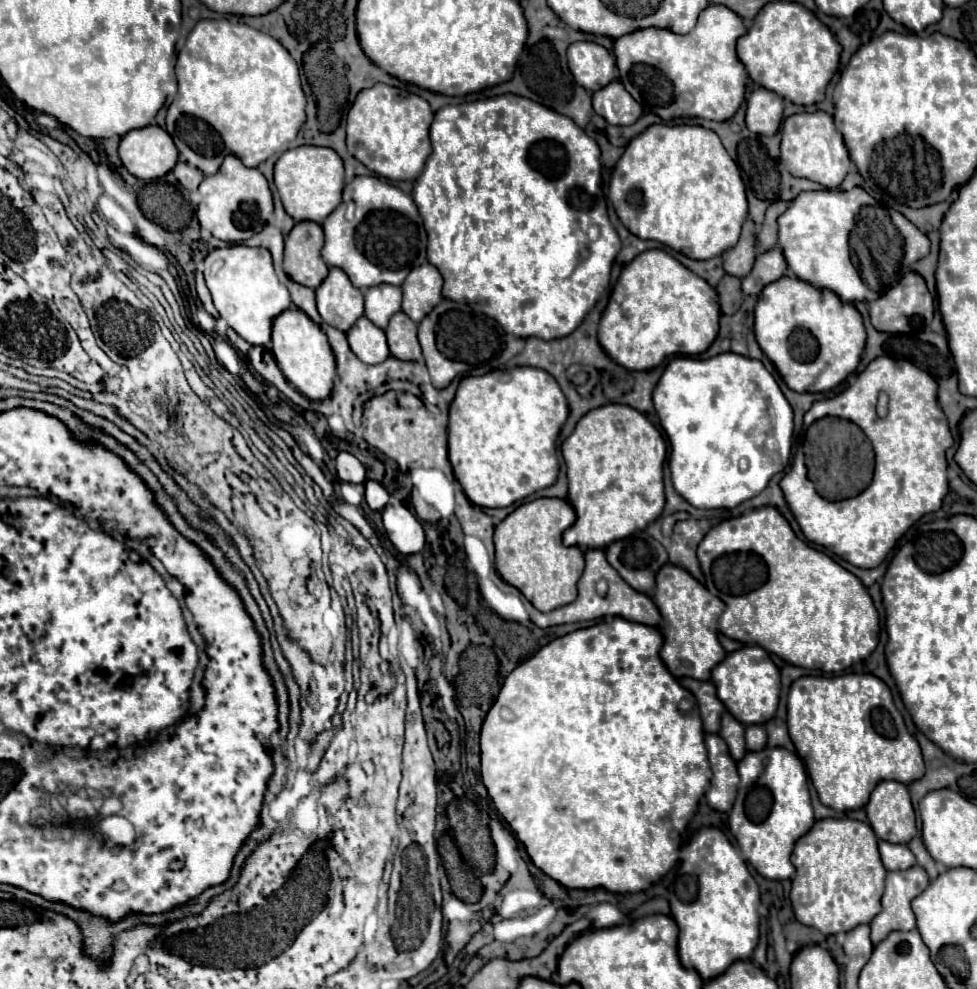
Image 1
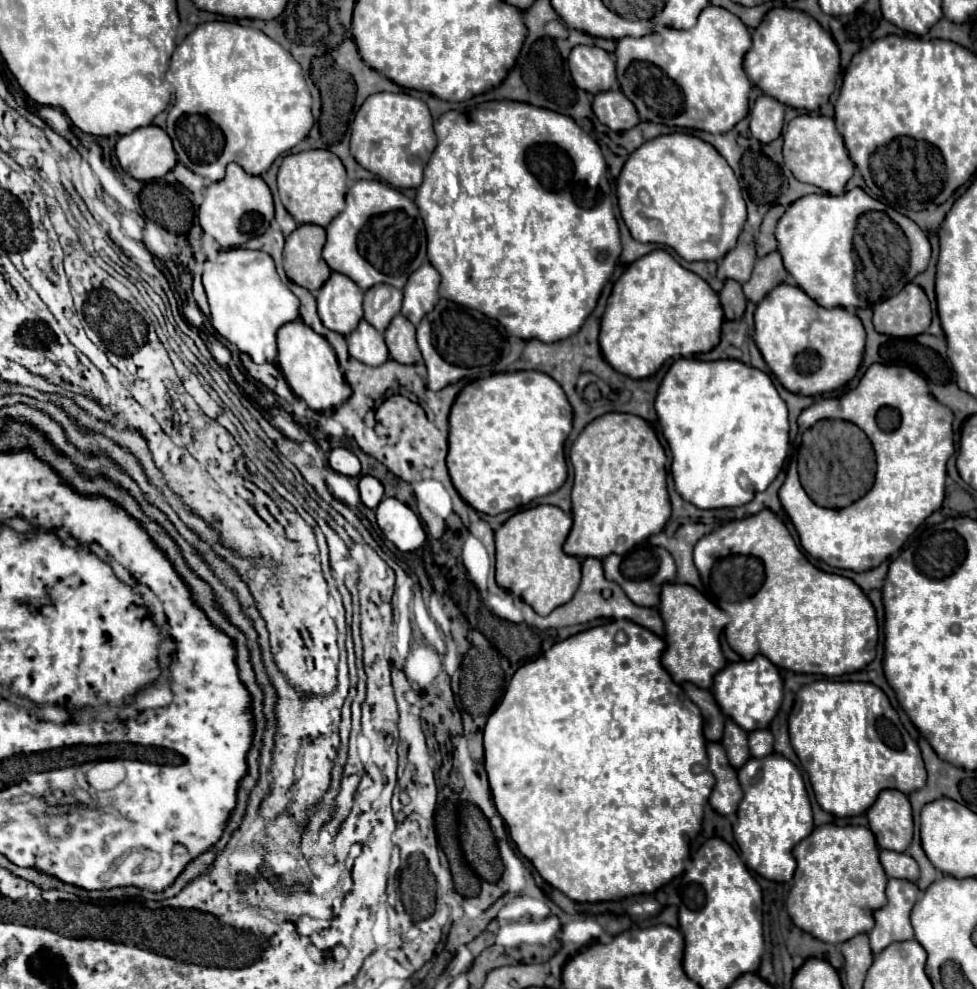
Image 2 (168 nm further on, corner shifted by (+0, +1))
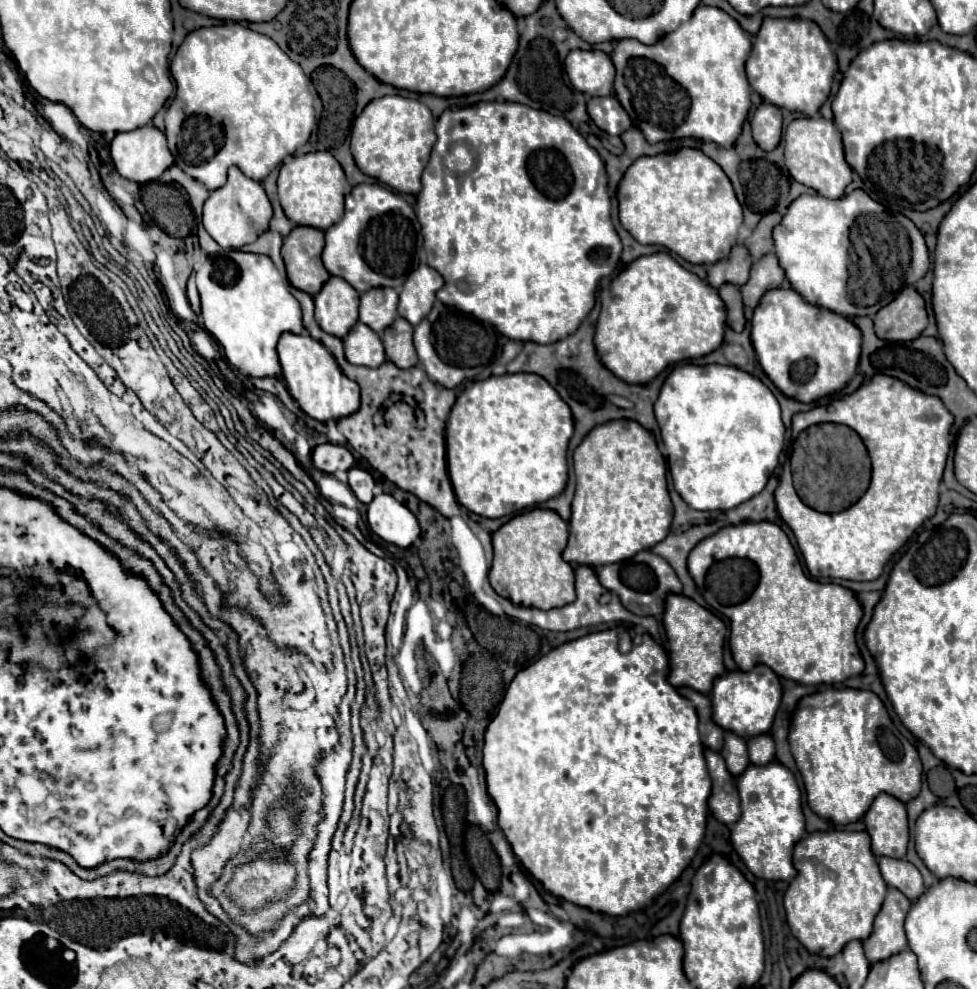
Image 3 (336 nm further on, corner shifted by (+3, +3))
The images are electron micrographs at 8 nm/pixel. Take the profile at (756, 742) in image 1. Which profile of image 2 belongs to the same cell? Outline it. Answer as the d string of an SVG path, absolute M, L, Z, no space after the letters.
M755 730L749 734L749 748L753 758L763 758L773 752L773 734L769 730Z

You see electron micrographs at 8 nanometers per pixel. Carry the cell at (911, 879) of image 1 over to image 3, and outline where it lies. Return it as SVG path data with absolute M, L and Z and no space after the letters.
M888 888L886 900L874 920L874 932L864 940L864 952L872 964L894 956L908 946L904 918L910 904L912 902L900 890Z

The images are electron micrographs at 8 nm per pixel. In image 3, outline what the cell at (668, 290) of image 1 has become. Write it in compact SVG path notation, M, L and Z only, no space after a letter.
M656 252L636 258L612 280L610 298L602 306L600 318L596 322L596 354L602 364L620 380L628 384L646 384L670 364L700 358L716 350L724 336L724 322L726 308L718 292L710 284L700 280L694 272L682 268L670 254Z

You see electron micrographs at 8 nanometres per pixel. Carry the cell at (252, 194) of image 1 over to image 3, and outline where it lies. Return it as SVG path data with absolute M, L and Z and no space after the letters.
M236 166L228 170L226 184L210 192L208 200L204 202L204 212L202 212L202 224L206 232L222 248L240 248L244 244L254 242L264 230L268 230L270 218L272 218L272 206L262 184L244 176Z

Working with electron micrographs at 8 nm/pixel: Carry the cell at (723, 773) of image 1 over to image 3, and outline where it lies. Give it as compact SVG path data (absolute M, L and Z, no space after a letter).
M706 748L704 756L708 774L712 778L712 794L708 798L708 808L720 822L736 822L740 818L740 796L734 788L734 776L728 772L720 752Z

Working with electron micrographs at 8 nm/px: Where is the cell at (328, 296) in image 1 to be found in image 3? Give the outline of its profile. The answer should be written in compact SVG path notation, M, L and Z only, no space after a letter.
M332 276L314 296L318 326L338 338L344 338L358 322L358 292L338 276Z

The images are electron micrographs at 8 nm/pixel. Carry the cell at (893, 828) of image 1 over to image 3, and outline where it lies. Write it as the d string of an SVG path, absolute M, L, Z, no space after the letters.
M888 794L876 796L876 800L872 802L872 808L864 814L864 824L866 824L866 832L872 838L872 852L874 854L890 856L890 858L904 858L910 834L908 834L906 808L900 800L896 800L894 796L888 796Z

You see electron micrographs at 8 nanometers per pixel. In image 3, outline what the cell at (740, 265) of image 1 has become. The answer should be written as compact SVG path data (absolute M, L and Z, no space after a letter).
M736 244L728 258L716 262L708 270L708 284L714 286L714 288L718 288L726 282L742 286L742 284L748 282L750 266L752 266L752 258L750 258L748 250L742 244Z

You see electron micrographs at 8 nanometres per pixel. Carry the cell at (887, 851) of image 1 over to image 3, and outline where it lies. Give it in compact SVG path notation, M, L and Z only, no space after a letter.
M880 856L878 866L880 866L882 878L886 880L886 884L904 892L912 902L924 892L922 874L908 860L896 860L896 858L888 858L888 856Z

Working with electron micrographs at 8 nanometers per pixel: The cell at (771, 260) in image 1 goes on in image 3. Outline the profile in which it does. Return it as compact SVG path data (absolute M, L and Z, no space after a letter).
M768 254L752 264L750 280L740 288L742 300L748 310L754 310L758 300L764 296L764 292L778 288L784 280L784 270L778 264L778 258L774 254Z

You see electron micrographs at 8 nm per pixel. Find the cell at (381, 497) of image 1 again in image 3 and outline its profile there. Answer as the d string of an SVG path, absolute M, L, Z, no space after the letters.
M350 468L348 470L348 484L352 488L352 492L356 494L356 498L362 502L362 504L370 504L372 498L374 498L374 480L372 476L362 470L362 468Z

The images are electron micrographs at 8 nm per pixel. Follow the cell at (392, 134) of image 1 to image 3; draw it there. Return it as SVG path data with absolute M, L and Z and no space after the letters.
M382 96L372 100L352 126L352 156L358 168L378 178L382 184L392 186L396 192L418 194L420 176L428 164L430 150L436 142L434 118L420 100L404 96Z

